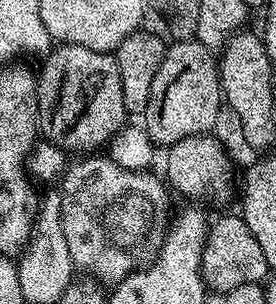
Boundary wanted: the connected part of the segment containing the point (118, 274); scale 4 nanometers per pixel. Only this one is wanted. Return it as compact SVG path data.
M86 155L78 161L69 166L66 172L62 174L60 178L60 192L63 199L63 225L65 238L68 241L68 248L71 252L71 259L73 264L77 266L83 274L89 275L93 280L101 283L106 287L113 287L118 284L118 282L123 281L129 273L134 273L137 269L143 268L150 264L155 257L158 256L160 247L164 243L166 238L166 231L168 228L168 222L172 217L172 208L170 209L170 201L166 198L166 193L168 194L168 189L161 180L158 181L153 177L153 172L143 171L137 173L136 171L128 171L124 167L120 167L114 162L108 155Z

